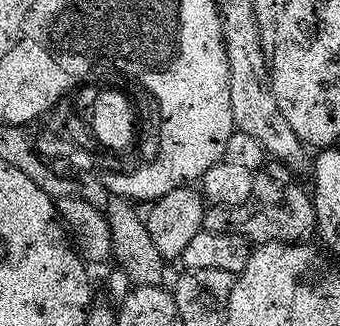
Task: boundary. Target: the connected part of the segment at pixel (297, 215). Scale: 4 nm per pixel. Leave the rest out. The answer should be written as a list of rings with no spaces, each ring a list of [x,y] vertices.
[[[274,161],[264,162],[263,170],[257,173],[253,181],[253,190],[249,197],[241,201],[241,205],[229,205],[221,207],[218,205],[207,205],[203,209],[203,230],[209,233],[233,233],[245,237],[252,245],[260,243],[302,243],[310,240],[316,234],[315,214],[311,204],[311,196],[298,183],[296,172],[291,171],[284,163]]]

